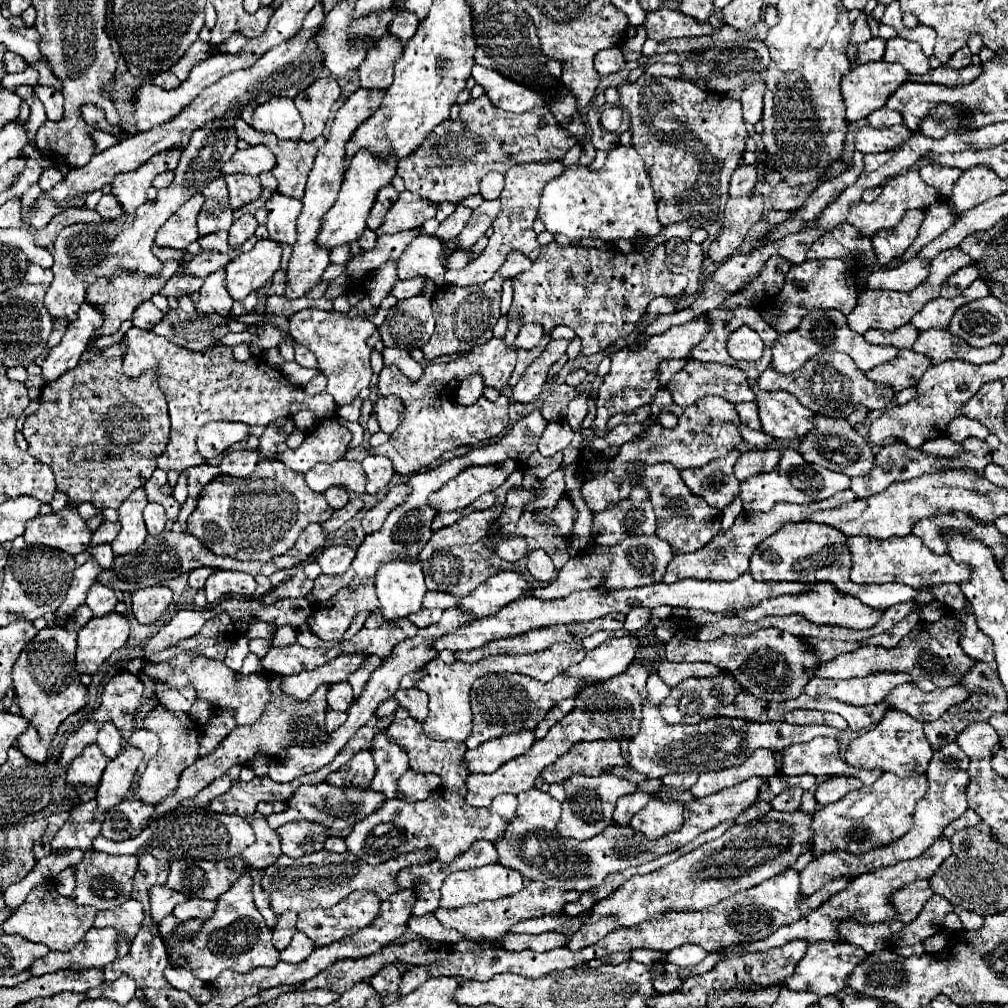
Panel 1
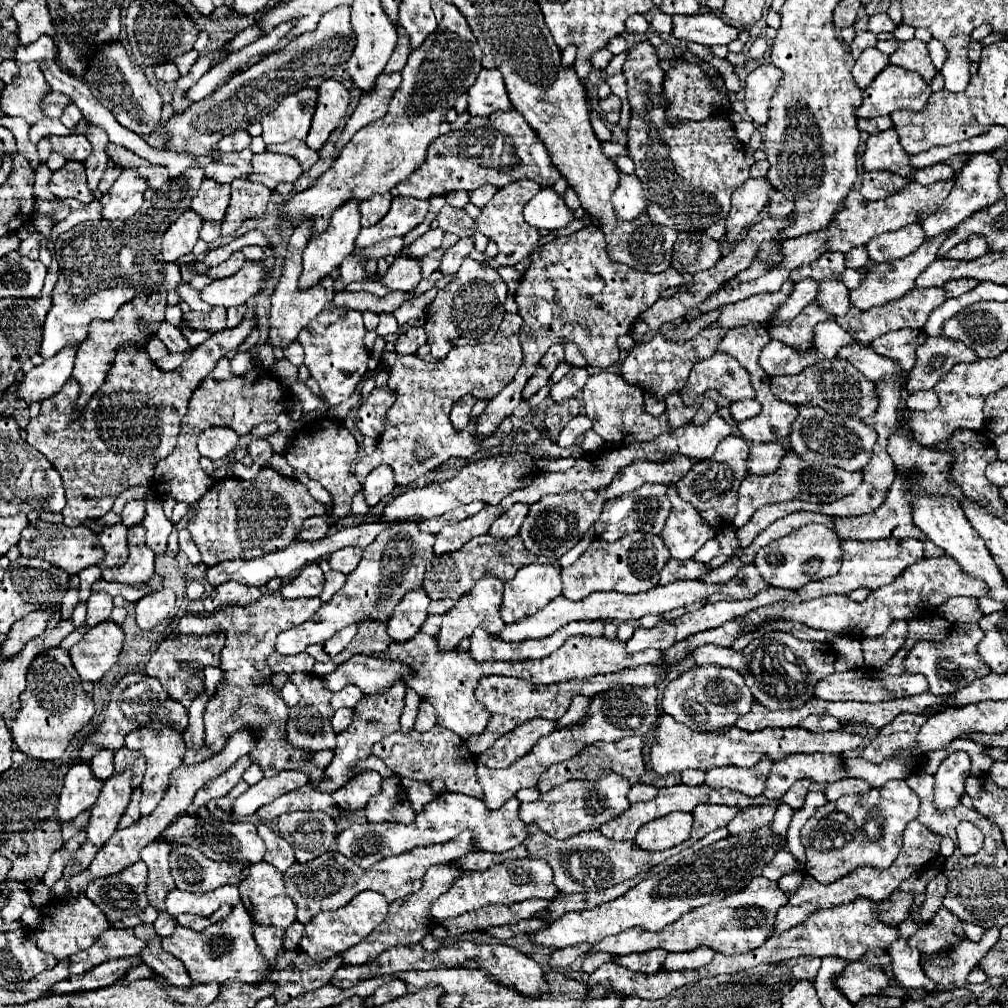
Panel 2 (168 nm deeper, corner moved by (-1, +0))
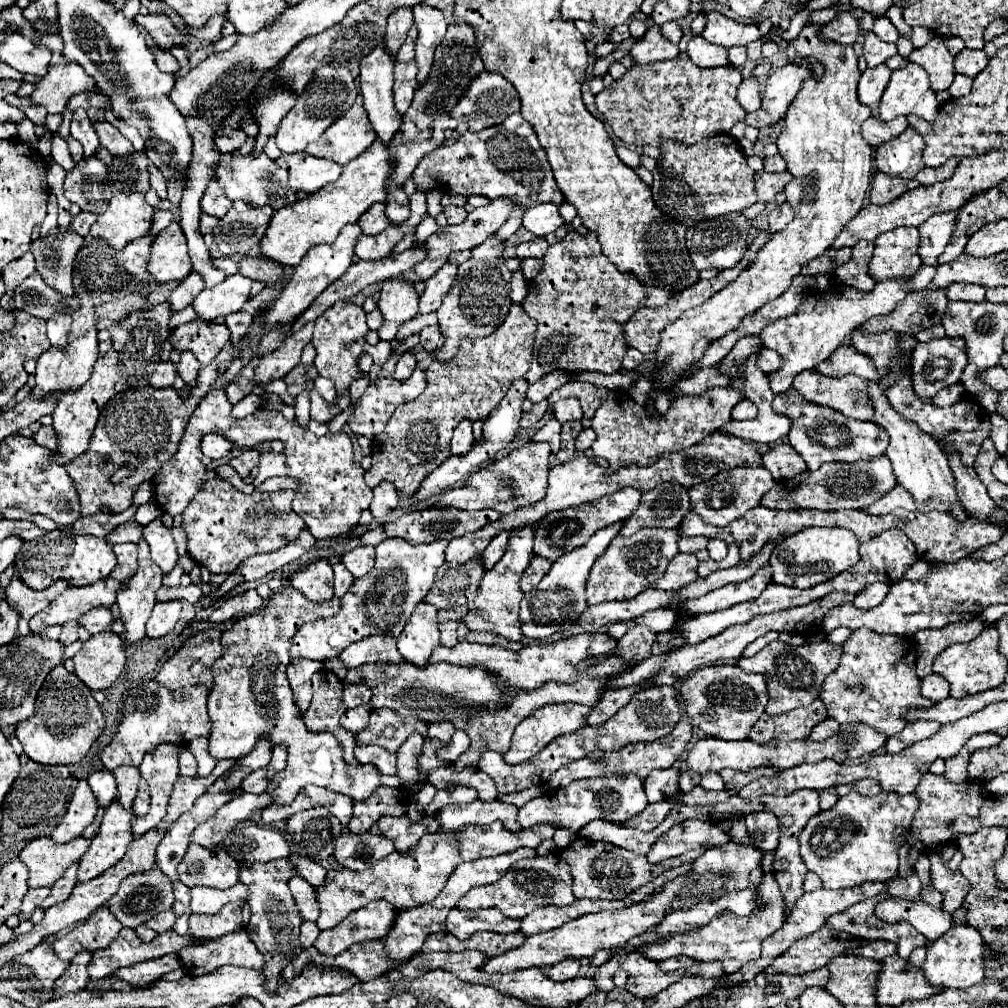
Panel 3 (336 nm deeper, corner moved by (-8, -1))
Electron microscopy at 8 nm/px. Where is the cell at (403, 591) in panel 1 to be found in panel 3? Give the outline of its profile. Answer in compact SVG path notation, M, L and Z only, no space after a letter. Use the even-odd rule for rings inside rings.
M420 602L412 618L408 620L404 632L398 636L398 652L406 662L418 668L428 666L432 652L440 646L436 612L436 606Z

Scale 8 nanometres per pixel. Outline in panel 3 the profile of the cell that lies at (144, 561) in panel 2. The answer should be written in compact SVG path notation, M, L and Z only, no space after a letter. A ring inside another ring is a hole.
M142 540L138 544L138 572L126 582L126 590L118 592L118 606L122 614L122 624L124 624L124 644L136 644L146 636L146 622L148 616L156 604L156 592L162 586L162 574L156 564L150 560L150 550L148 544Z

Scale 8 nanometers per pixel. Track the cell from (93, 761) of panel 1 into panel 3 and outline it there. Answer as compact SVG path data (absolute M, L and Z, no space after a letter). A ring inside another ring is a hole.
M80 780L72 792L72 800L68 804L68 812L64 814L62 822L52 830L50 838L56 844L66 844L86 830L94 822L94 816L98 812L96 798L92 796L92 790L86 780Z

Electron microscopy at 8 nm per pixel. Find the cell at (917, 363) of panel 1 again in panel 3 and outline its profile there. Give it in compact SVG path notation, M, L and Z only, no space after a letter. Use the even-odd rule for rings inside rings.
M842 344L840 348L836 348L828 360L816 366L816 372L830 378L856 374L856 376L862 376L864 380L878 380L876 368L872 368L872 360L868 360L868 356L860 356L860 352L856 352L848 344Z

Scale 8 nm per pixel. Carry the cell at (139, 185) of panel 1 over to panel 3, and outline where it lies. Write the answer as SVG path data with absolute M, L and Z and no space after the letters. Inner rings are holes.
M116 194L108 202L108 210L92 224L86 240L104 240L106 246L122 250L132 240L148 236L152 214L154 208L146 204L144 194Z

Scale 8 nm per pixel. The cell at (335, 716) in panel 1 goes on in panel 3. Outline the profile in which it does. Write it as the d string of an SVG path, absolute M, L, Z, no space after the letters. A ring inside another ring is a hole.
M364 704L364 706L358 706L358 708L346 710L344 716L342 716L342 726L356 734L356 732L360 732L368 726L368 718L370 718L370 706Z

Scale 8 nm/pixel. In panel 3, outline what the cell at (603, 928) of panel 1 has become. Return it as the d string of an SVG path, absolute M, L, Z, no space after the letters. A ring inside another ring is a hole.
M562 960L560 964L554 964L548 970L548 978L554 980L554 982L566 982L566 980L576 978L578 970L580 970L580 962L578 960Z

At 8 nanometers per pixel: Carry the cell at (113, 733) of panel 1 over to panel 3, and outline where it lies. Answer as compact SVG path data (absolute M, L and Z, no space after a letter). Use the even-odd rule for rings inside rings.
M102 770L102 772L94 772L88 778L88 784L98 800L98 806L110 806L114 796L116 796L116 780L112 776L112 772Z

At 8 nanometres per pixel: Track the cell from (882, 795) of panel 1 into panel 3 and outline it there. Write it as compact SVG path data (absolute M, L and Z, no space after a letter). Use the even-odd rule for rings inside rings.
M850 792L838 798L838 804L816 814L802 830L800 856L806 868L820 876L826 890L852 888L864 882L886 882L898 874L898 850L910 836L910 822L918 810L916 794L900 796L880 792L866 798Z

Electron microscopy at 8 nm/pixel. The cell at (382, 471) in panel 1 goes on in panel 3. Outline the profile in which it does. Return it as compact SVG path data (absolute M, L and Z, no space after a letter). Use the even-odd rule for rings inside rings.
M382 482L374 488L374 500L370 504L370 512L376 520L382 520L388 512L392 512L396 508L396 504L398 504L398 494L392 488L392 484Z

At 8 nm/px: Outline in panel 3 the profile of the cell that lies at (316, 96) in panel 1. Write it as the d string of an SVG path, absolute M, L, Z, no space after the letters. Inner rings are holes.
M360 96L356 98L356 104L340 118L332 128L320 136L314 144L308 144L304 152L328 158L338 164L348 164L356 156L360 156L372 142L376 140L376 132L372 132L370 120L364 112Z

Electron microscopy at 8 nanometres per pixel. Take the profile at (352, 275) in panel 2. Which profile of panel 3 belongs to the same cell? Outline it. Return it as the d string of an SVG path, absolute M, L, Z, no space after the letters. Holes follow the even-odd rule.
M386 280L380 292L380 312L382 312L382 328L378 328L378 338L392 342L396 338L398 328L416 316L420 296L414 290L414 284L406 280Z

